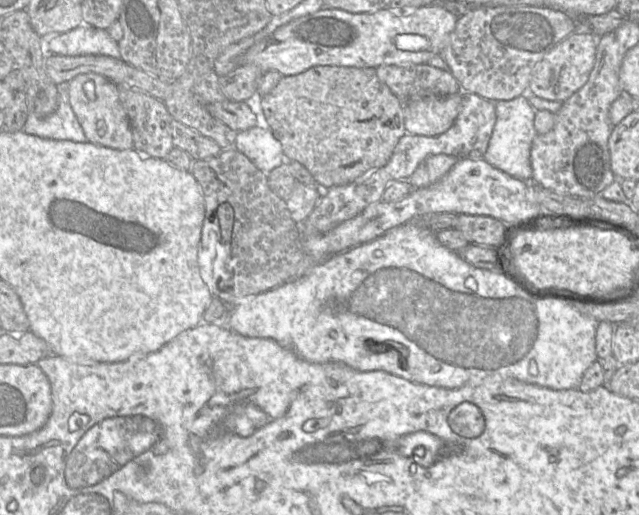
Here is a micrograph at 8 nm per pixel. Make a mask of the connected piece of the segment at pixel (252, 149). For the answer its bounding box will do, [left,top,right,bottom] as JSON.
[235,126,288,176]

